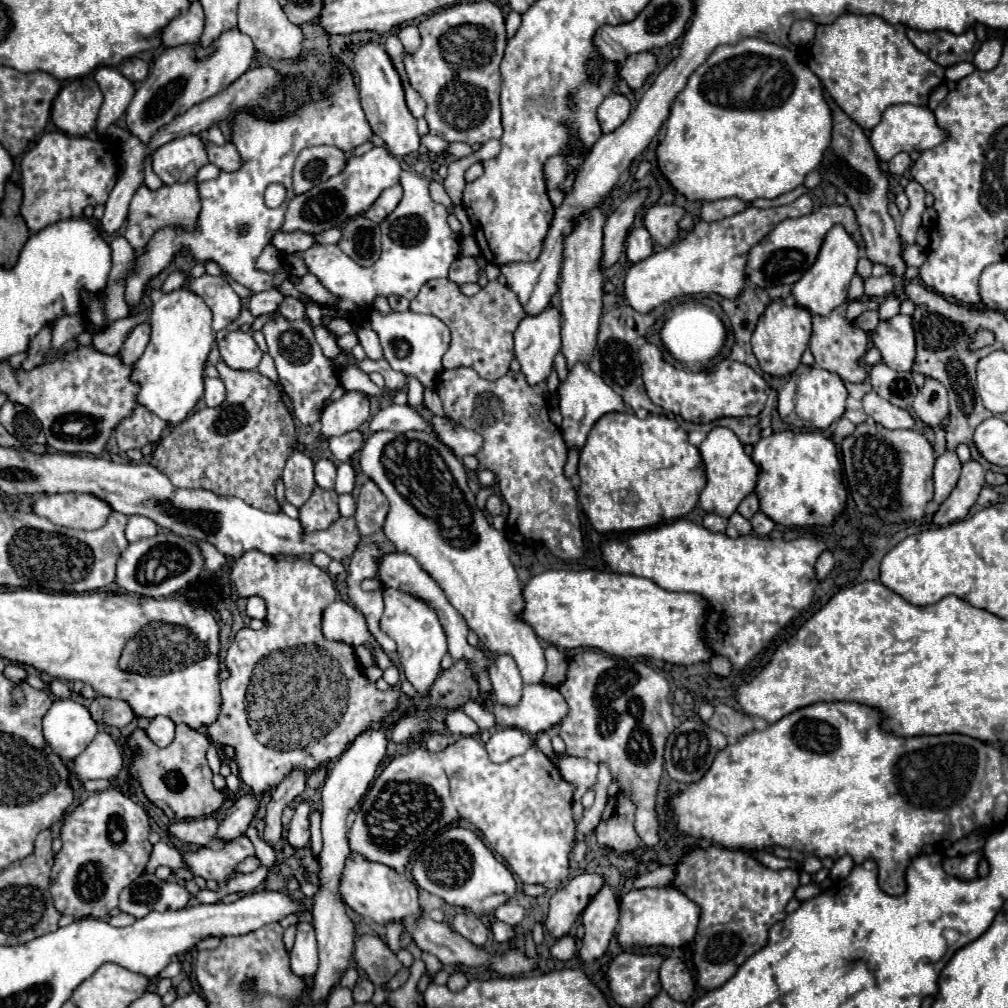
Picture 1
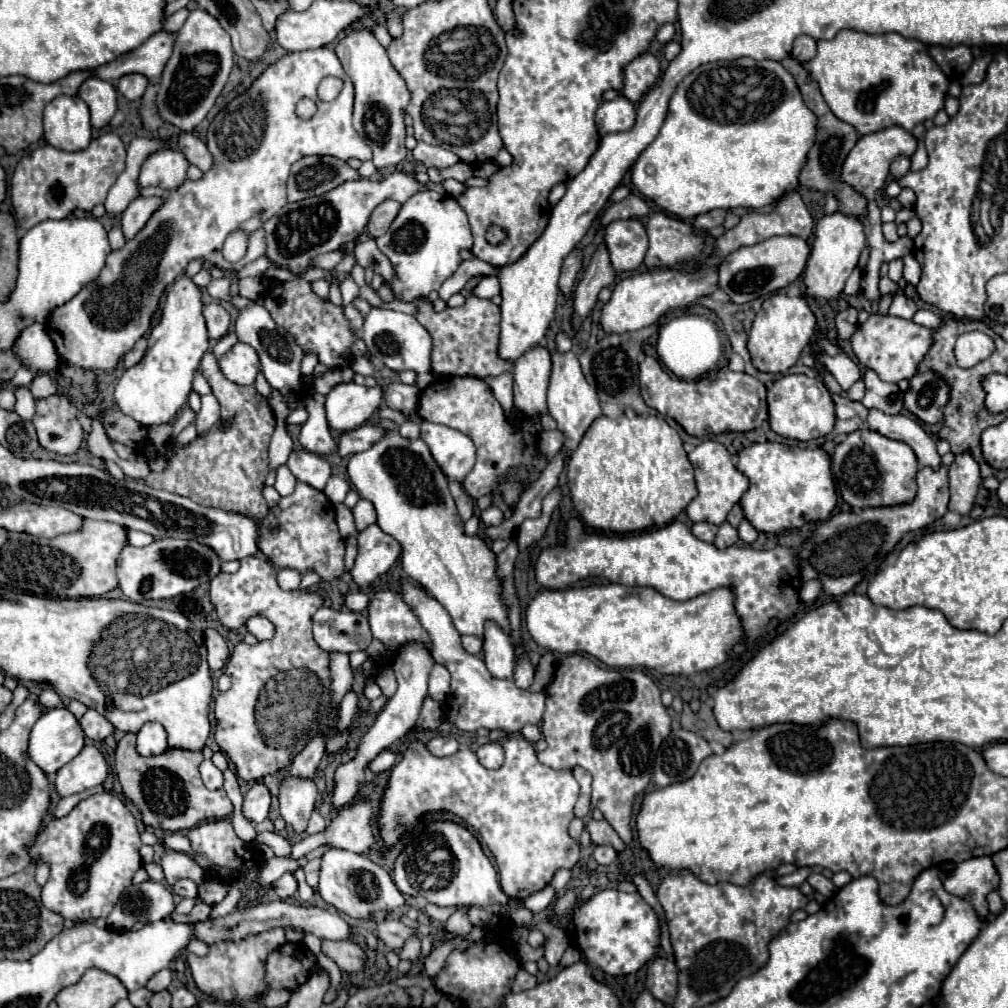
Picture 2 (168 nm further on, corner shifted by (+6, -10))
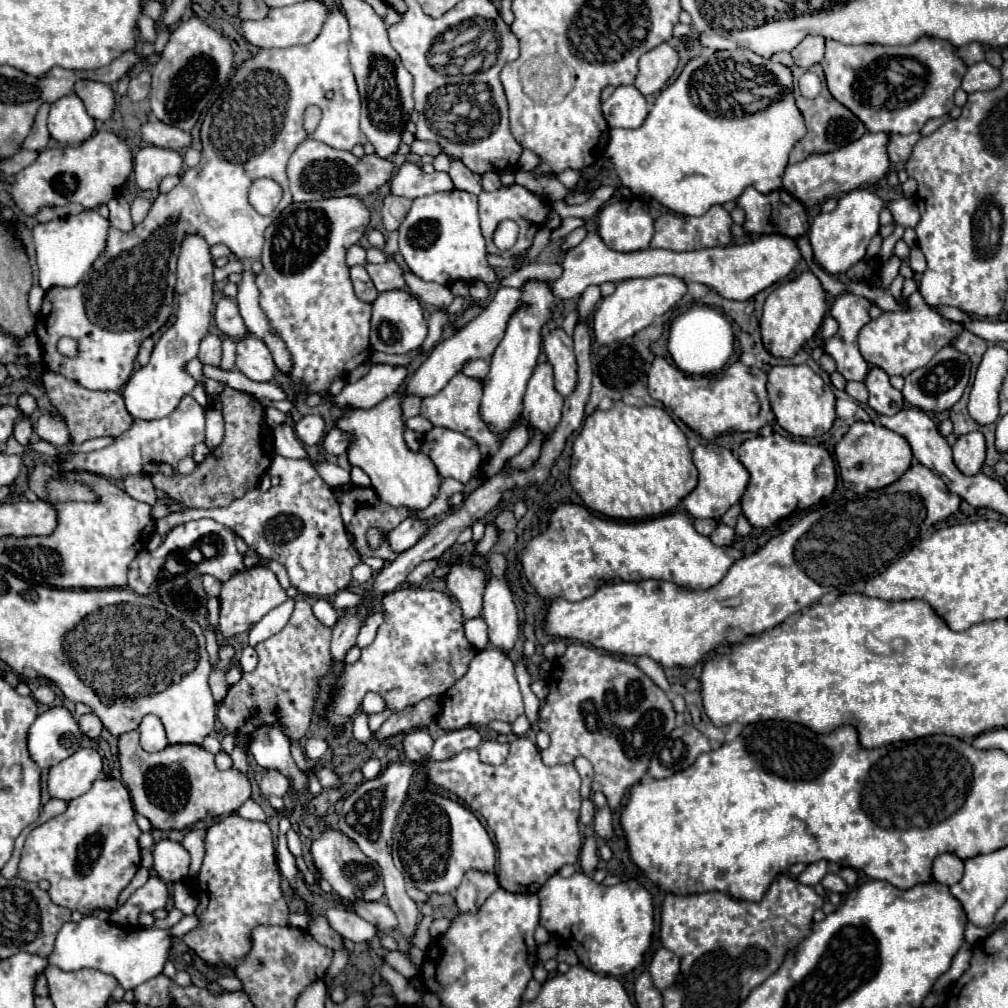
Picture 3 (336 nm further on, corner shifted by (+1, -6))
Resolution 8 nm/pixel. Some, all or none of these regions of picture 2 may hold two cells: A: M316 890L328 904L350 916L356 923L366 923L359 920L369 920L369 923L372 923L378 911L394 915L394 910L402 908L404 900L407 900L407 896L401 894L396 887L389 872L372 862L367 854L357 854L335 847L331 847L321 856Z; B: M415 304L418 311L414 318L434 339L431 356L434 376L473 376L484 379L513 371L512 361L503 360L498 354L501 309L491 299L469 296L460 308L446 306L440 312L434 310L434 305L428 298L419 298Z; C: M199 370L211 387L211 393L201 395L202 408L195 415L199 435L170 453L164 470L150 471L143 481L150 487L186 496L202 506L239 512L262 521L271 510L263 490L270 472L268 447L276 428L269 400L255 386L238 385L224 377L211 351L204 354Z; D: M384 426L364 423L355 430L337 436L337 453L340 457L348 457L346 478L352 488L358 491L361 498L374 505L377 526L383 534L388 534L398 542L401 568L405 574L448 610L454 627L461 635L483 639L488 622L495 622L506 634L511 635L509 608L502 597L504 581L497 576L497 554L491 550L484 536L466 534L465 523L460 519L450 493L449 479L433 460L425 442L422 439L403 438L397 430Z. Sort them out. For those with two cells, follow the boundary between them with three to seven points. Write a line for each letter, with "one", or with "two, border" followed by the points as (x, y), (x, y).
A: one
B: one
C: two, border (210, 393), (219, 404), (220, 415), (212, 426), (199, 433)
D: two, border (389, 429), (368, 449), (358, 451), (348, 458)

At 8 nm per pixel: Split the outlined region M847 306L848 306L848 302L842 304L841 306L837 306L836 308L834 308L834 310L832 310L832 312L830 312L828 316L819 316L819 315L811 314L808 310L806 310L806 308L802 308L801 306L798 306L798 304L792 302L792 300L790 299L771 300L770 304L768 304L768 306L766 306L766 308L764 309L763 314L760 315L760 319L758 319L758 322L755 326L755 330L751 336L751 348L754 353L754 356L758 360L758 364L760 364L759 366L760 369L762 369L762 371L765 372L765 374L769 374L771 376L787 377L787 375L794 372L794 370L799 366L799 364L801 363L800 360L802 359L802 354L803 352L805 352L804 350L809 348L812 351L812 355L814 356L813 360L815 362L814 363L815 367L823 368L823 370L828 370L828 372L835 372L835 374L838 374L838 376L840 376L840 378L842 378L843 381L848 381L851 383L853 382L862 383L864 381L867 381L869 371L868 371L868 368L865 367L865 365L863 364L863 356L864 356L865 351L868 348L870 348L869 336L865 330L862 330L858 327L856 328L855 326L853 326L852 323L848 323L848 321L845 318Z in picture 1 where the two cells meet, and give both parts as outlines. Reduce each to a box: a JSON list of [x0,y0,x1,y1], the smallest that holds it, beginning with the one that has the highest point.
[[751,299,813,376],[809,302,870,383]]

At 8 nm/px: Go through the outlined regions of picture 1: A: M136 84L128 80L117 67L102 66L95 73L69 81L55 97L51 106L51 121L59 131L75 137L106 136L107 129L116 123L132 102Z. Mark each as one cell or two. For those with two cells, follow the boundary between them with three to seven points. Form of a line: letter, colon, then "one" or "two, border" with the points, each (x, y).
A: two, border (92, 74), (93, 80), (103, 98), (96, 118), (95, 131)

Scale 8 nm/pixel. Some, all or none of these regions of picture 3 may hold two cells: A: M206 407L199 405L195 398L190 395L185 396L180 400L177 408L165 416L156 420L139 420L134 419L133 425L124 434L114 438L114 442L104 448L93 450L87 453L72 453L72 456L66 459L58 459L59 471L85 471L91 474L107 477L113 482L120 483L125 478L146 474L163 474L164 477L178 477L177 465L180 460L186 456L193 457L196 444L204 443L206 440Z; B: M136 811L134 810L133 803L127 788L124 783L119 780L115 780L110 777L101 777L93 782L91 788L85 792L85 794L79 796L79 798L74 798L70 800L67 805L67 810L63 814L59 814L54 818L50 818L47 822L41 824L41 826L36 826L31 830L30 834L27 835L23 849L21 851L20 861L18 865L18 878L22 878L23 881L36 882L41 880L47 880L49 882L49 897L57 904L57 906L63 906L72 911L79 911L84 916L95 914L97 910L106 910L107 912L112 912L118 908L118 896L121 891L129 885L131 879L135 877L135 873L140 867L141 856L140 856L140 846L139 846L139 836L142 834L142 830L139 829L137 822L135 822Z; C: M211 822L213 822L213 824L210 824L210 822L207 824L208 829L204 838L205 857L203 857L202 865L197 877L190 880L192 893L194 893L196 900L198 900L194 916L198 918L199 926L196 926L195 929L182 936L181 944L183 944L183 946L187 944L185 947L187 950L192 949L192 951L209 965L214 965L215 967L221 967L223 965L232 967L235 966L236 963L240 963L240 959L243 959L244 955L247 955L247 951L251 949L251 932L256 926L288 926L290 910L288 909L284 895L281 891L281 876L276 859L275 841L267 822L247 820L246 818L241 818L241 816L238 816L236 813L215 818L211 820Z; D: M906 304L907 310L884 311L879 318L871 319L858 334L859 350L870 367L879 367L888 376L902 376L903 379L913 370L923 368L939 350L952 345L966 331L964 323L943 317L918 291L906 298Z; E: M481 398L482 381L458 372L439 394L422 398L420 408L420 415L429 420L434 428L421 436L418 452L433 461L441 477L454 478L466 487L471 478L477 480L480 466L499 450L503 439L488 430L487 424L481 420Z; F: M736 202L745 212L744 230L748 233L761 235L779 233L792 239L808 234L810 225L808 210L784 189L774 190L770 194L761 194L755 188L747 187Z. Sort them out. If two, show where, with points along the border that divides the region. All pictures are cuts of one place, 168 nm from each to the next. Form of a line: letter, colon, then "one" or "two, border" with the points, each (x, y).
A: one
B: one
C: one
D: one
E: two, border (434, 427), (441, 426), (455, 429), (472, 438), (478, 445), (484, 460)
F: one

